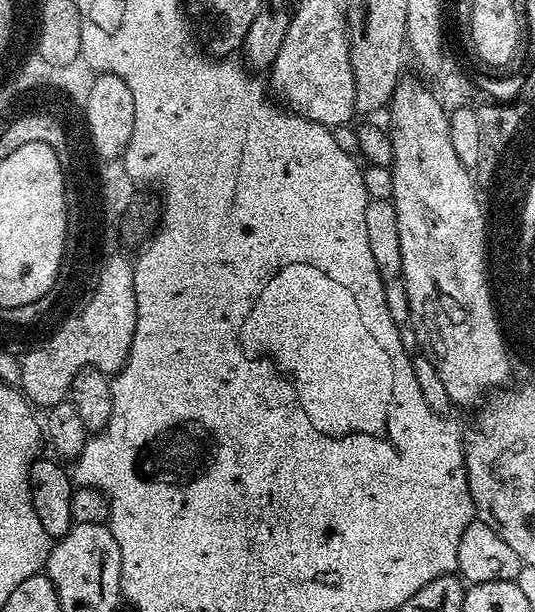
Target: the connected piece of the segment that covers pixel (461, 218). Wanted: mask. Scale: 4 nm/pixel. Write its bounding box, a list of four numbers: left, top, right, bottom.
[389,79,491,382]

